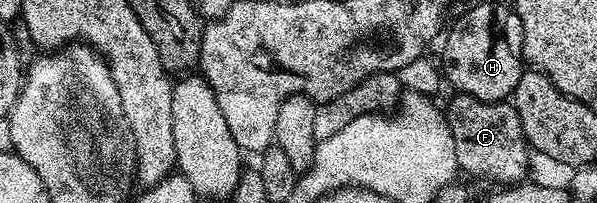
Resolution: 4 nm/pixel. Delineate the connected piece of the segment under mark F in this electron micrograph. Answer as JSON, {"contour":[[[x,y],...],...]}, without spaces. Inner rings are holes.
{"contour":[[[454,95],[447,107],[447,119],[455,142],[457,167],[469,176],[494,180],[497,186],[516,186],[529,172],[531,149],[519,122],[517,109],[509,102],[476,100],[473,96]]]}

